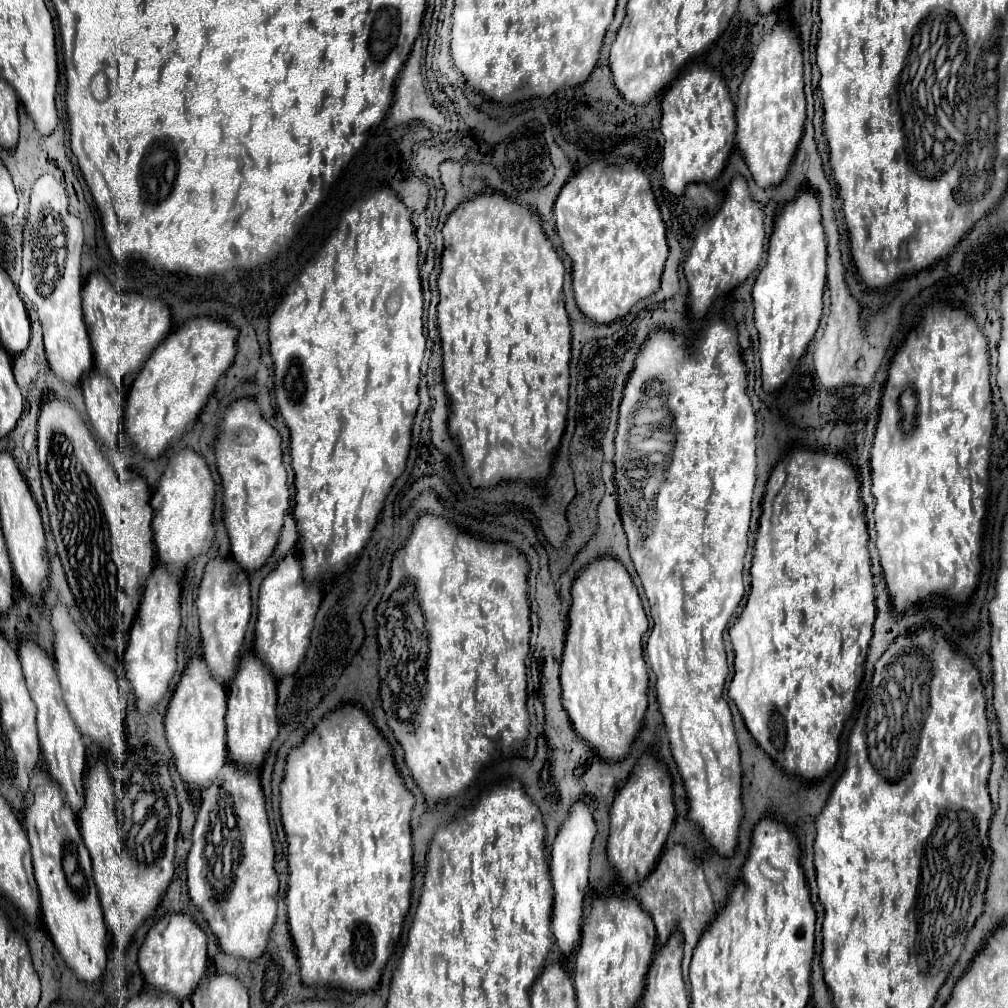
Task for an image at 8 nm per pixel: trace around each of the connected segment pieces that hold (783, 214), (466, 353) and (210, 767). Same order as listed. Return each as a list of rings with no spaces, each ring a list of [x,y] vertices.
[[[808,188],[800,190],[774,218],[766,266],[758,272],[752,290],[754,322],[760,334],[760,364],[766,392],[778,390],[792,374],[822,318],[822,294],[826,284],[826,236],[820,202]]]
[[[482,194],[470,200],[464,200],[446,220],[442,228],[444,236],[444,252],[442,252],[442,268],[438,276],[438,332],[442,338],[442,358],[444,358],[444,388],[450,396],[450,434],[458,438],[470,480],[474,486],[494,486],[502,480],[542,480],[550,472],[550,464],[554,460],[556,448],[560,444],[560,436],[566,426],[568,412],[568,362],[570,362],[570,324],[564,310],[564,264],[558,258],[552,242],[546,238],[540,218],[528,206],[518,204],[502,194]]]
[[[202,656],[190,658],[184,666],[180,682],[174,688],[174,694],[168,704],[168,712],[164,718],[166,740],[174,754],[176,768],[188,790],[202,792],[220,772],[228,748],[226,748],[226,690],[216,678],[212,678]]]

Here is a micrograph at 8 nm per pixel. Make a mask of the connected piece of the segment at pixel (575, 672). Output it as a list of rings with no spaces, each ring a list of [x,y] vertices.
[[[600,556],[594,564],[586,566],[574,580],[570,594],[572,604],[568,612],[568,630],[560,666],[562,704],[576,734],[586,740],[602,758],[618,762],[628,754],[648,706],[648,672],[642,658],[642,636],[648,628],[648,620],[638,598],[638,590],[634,588],[626,568],[612,556]]]

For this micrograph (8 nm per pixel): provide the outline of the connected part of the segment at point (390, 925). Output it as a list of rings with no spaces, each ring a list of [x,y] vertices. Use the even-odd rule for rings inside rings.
[[[348,702],[342,708],[336,708],[328,712],[314,730],[302,740],[300,746],[294,748],[294,752],[286,758],[286,774],[280,786],[280,812],[282,812],[282,826],[288,838],[288,892],[286,892],[286,904],[288,904],[288,926],[292,932],[292,938],[296,942],[298,950],[298,962],[300,962],[300,974],[302,982],[308,986],[314,984],[330,984],[340,986],[346,990],[356,992],[368,992],[374,990],[384,964],[388,962],[392,948],[402,932],[404,916],[410,908],[410,890],[412,890],[412,840],[410,840],[410,814],[414,808],[414,794],[404,786],[396,766],[394,766],[394,752],[392,746],[384,740],[380,730],[372,724],[368,714],[358,706]]]

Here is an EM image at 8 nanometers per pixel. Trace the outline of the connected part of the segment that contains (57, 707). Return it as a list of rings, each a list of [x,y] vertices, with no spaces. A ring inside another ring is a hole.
[[[24,638],[20,642],[18,654],[20,654],[26,686],[38,708],[36,722],[38,722],[38,736],[40,736],[40,748],[42,748],[44,762],[48,766],[50,776],[66,792],[66,798],[68,798],[68,804],[72,806],[72,810],[78,812],[84,802],[82,778],[84,778],[84,768],[86,768],[86,746],[82,742],[82,734],[76,730],[76,724],[72,722],[72,716],[68,714],[68,708],[64,706],[64,696],[62,696],[62,690],[60,690],[60,684],[56,678],[54,660],[48,656],[46,650],[42,650],[30,638]]]

